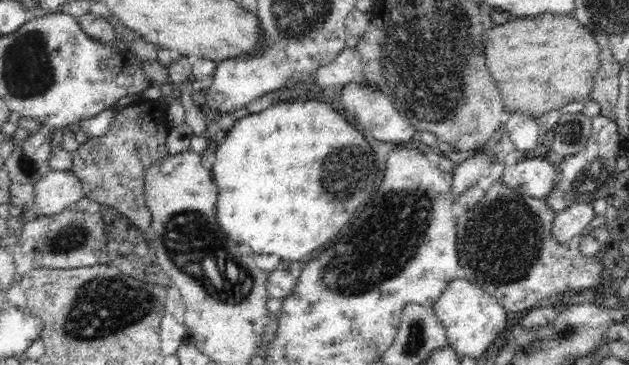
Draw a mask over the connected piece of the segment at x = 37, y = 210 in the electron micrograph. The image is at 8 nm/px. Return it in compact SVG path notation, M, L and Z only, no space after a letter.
M51 170L34 183L34 203L27 211L33 217L51 216L84 197L80 178L74 172Z

